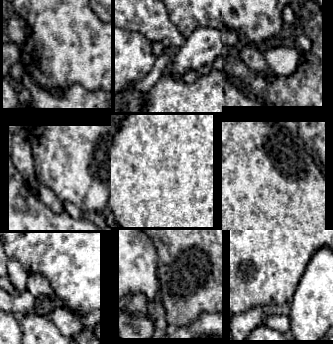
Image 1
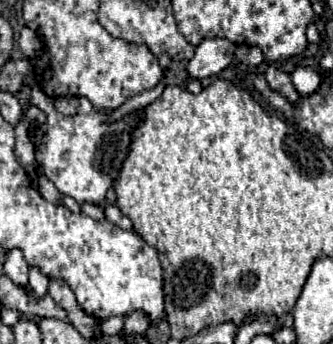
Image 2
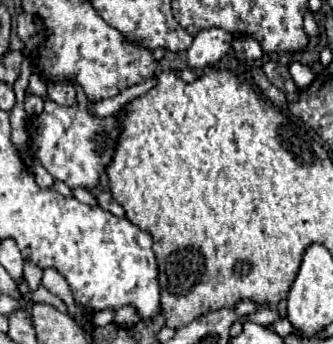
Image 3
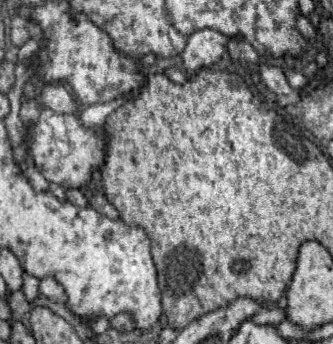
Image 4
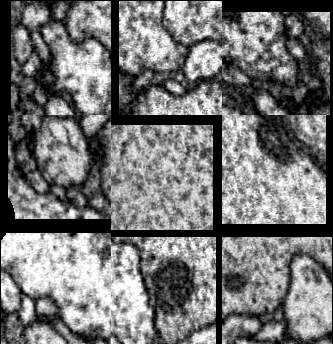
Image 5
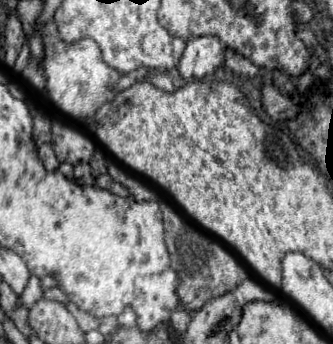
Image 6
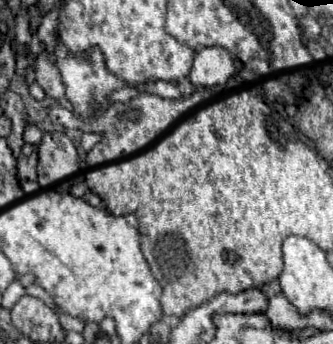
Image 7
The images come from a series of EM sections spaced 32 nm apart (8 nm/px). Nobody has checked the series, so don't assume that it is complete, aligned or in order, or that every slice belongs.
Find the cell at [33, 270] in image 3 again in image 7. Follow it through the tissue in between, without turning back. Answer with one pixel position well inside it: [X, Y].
[13, 293]

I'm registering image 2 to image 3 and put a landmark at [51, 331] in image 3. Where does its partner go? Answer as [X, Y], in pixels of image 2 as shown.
[59, 343]

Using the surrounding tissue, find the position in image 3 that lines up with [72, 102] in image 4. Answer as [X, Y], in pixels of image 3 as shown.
[78, 97]

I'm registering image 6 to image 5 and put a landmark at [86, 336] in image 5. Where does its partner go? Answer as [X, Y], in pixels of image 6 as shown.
[94, 311]

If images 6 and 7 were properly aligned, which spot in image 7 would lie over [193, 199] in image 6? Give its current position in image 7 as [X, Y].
[192, 178]

